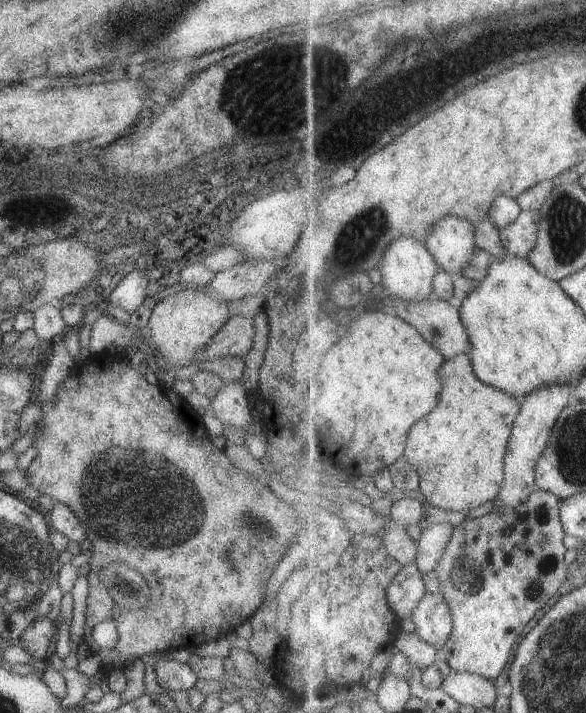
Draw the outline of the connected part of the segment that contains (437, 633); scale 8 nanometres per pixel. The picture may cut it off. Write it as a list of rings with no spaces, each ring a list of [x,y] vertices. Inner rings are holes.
[[[427,592],[412,613],[415,632],[439,652],[453,632],[452,611],[441,592]]]

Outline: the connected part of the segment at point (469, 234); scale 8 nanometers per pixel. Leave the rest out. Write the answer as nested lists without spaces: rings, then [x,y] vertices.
[[[455,216],[441,218],[433,224],[424,244],[440,267],[460,276],[475,254],[475,226],[469,220]]]

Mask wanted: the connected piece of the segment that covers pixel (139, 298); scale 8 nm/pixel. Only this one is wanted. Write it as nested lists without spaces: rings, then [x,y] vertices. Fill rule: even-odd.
[[[133,270],[117,284],[117,288],[111,292],[111,295],[105,298],[104,304],[119,307],[131,314],[143,302],[145,286],[147,286],[145,276],[139,270]]]

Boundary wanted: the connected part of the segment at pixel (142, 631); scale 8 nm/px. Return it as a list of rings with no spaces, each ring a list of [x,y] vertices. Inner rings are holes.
[[[103,351],[99,355],[89,354],[85,362],[79,366],[75,364],[70,370],[67,377],[57,388],[52,402],[48,400],[39,408],[41,409],[41,420],[37,421],[37,429],[31,443],[31,446],[36,449],[36,455],[24,472],[25,480],[27,480],[29,486],[35,488],[41,495],[49,496],[55,503],[65,504],[77,516],[77,520],[81,522],[81,526],[85,530],[86,539],[91,544],[90,550],[92,555],[87,560],[89,570],[86,575],[89,588],[85,602],[83,642],[87,645],[89,655],[98,660],[101,671],[106,668],[109,668],[110,671],[114,669],[122,670],[125,666],[132,664],[135,659],[139,659],[139,657],[147,653],[170,650],[171,648],[186,648],[188,646],[193,649],[205,642],[216,641],[219,638],[225,638],[230,633],[234,633],[264,602],[267,580],[273,573],[273,570],[275,570],[275,566],[277,566],[275,562],[283,558],[289,542],[293,540],[293,536],[301,528],[299,518],[295,514],[295,508],[299,510],[299,516],[303,512],[307,512],[305,514],[307,522],[311,518],[311,512],[313,512],[315,520],[317,518],[329,518],[323,500],[314,494],[313,490],[309,489],[303,491],[302,494],[296,494],[287,488],[281,478],[276,482],[258,481],[253,474],[238,470],[229,462],[222,448],[217,448],[212,443],[208,432],[202,424],[202,418],[190,408],[185,399],[177,395],[172,388],[162,383],[155,386],[147,384],[138,368],[130,366],[128,358],[122,356],[121,353]],[[109,562],[129,564],[131,568],[135,568],[145,578],[147,588],[149,588],[149,600],[145,606],[141,606],[137,610],[121,610],[121,608],[117,608],[113,604],[113,600],[109,598],[105,586],[99,582],[98,578],[99,568],[109,564]],[[107,618],[111,618],[115,622],[115,626],[117,626],[117,644],[111,649],[99,648],[93,642],[93,638],[91,638],[93,626],[103,622],[103,620],[107,620]]]

